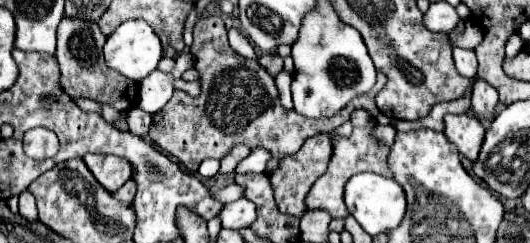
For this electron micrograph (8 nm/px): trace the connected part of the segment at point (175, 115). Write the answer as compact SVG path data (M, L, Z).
M207 16L197 20L193 30L191 54L195 58L195 68L199 72L201 94L197 98L177 90L173 98L163 108L163 120L153 122L149 128L149 138L161 148L173 154L187 170L197 172L199 164L205 158L221 160L229 148L237 142L247 144L249 148L263 146L273 152L271 162L267 164L267 174L271 174L283 154L295 154L303 142L315 134L331 133L337 126L351 118L351 112L357 108L367 110L373 118L379 116L375 106L377 92L385 86L385 76L377 76L377 84L357 100L351 100L339 114L323 120L309 120L299 116L295 110L287 112L279 104L279 94L273 78L257 64L257 60L245 60L239 56L227 42L227 30L221 16Z

